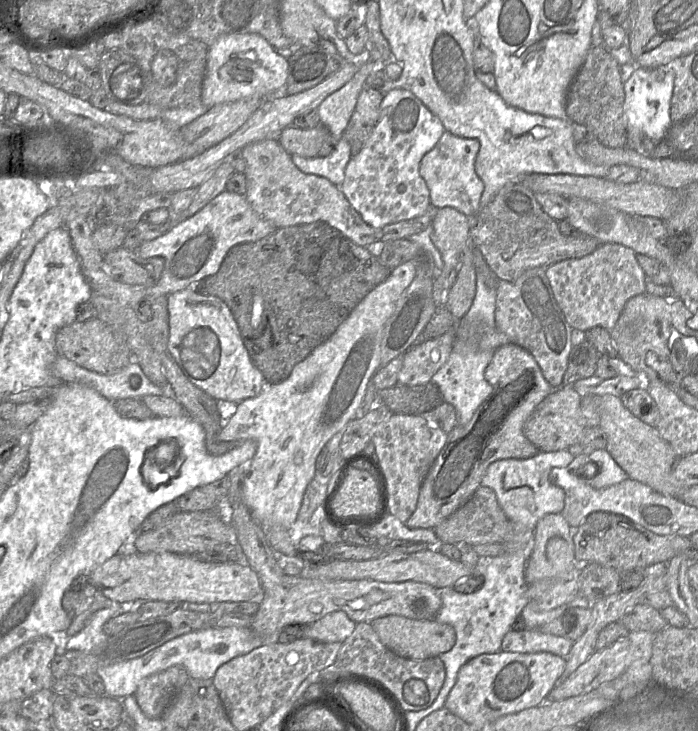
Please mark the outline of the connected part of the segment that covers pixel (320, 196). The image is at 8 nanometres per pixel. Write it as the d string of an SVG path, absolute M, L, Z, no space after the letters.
M264 140L246 146L240 155L246 162L246 192L244 196L260 216L277 228L324 222L340 231L355 244L368 247L375 243L408 239L431 226L438 208L430 207L423 215L410 220L388 224L382 228L367 224L352 207L341 188L328 179L300 171L291 155L277 140Z

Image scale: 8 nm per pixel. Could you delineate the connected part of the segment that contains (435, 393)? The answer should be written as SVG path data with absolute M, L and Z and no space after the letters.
M370 379L362 403L362 413L365 414L374 405L384 405L393 414L422 416L442 403L444 397L434 383L396 384L377 391Z

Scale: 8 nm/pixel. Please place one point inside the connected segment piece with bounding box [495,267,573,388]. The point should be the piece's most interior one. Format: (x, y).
(527, 312)

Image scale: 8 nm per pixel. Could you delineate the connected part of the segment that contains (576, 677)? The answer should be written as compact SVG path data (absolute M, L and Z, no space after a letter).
M634 631L626 637L619 639L610 646L595 650L590 657L582 663L567 678L561 680L548 694L548 701L559 701L565 698L578 696L599 687L601 684L611 681L622 673L638 659L651 659L654 632Z

